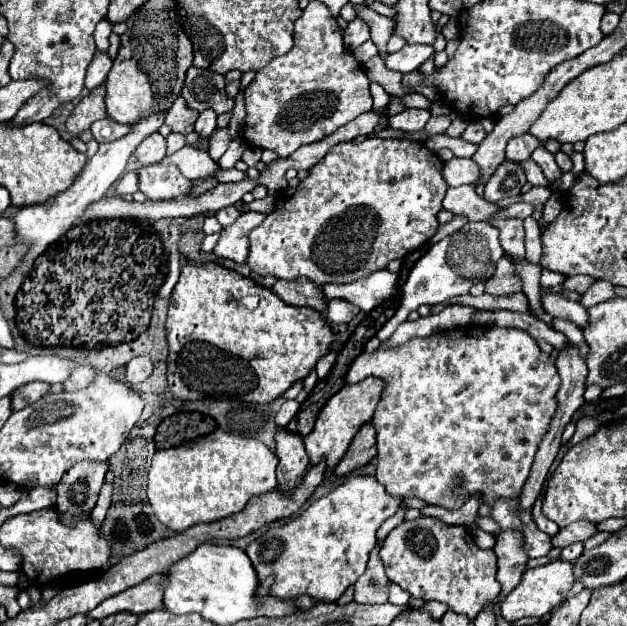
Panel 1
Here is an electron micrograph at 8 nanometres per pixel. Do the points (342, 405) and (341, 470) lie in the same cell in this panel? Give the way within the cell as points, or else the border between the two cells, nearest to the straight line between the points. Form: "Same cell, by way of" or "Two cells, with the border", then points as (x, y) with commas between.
Two cells, with the border (332, 472), (336, 464), (340, 462), (342, 456), (346, 453), (348, 446), (352, 443), (354, 436), (360, 431), (360, 428), (364, 424), (371, 422)

